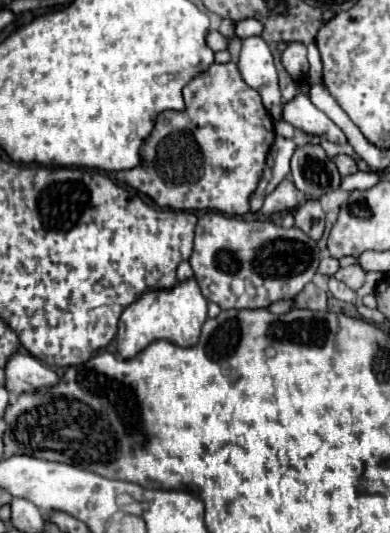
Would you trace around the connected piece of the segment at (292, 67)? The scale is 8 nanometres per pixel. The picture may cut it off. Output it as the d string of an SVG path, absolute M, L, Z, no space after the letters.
M301 42L287 44L287 48L281 52L281 64L295 82L305 82L307 72L309 72L305 44L301 44Z

